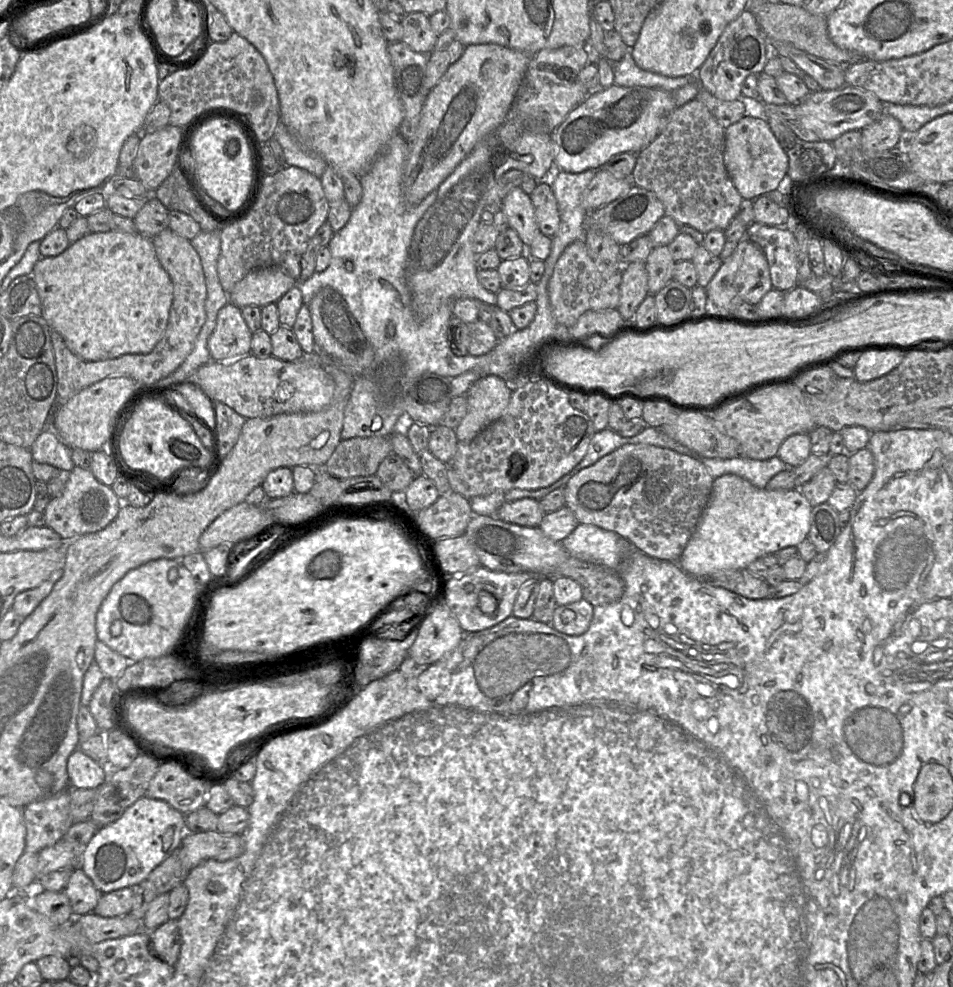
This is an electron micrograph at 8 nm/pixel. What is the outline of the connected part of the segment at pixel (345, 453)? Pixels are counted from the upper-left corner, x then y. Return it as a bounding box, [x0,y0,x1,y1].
[324,436,391,479]

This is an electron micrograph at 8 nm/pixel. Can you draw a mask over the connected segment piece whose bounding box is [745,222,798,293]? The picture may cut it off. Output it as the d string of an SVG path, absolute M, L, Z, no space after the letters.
M752 222L745 237L764 253L774 289L786 293L798 285L797 243L790 227Z

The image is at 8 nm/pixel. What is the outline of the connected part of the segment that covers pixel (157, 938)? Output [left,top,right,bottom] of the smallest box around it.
[149,919,182,966]

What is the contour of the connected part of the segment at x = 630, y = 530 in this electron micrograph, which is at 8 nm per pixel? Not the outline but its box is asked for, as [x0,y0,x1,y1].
[564,444,713,561]

